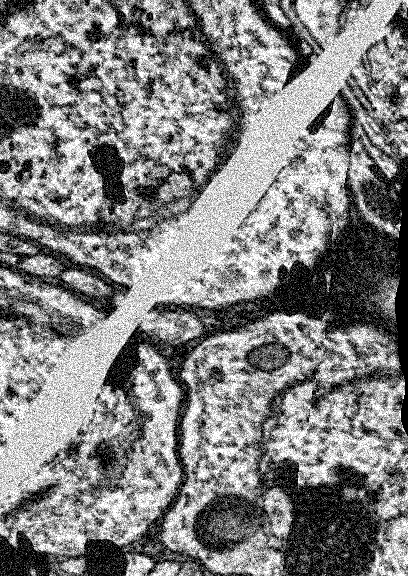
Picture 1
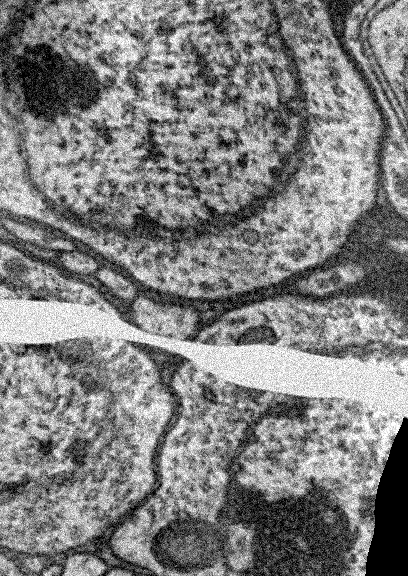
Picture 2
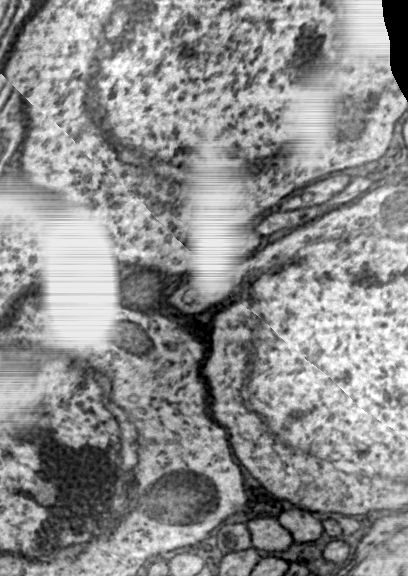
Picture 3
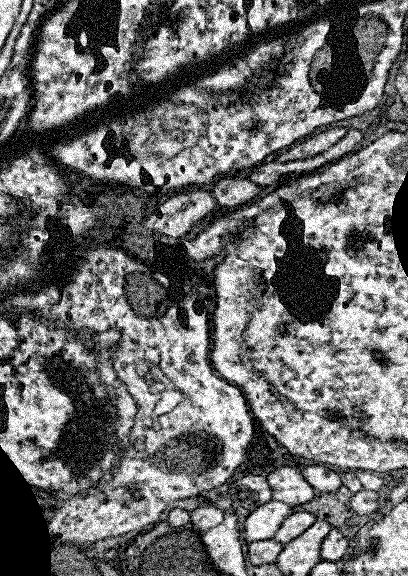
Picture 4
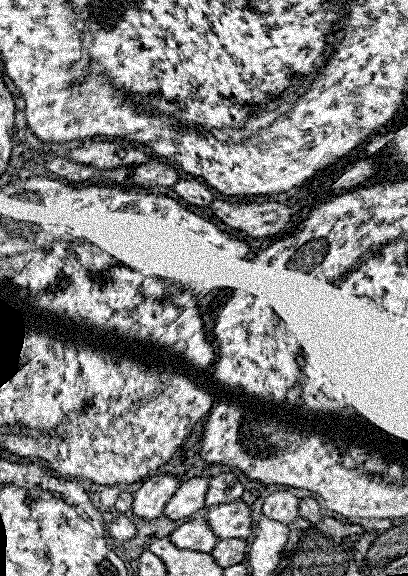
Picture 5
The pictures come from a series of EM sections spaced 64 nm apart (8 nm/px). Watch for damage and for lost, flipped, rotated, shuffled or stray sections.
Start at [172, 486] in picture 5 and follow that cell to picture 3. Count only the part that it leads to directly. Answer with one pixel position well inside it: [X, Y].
[304, 528]

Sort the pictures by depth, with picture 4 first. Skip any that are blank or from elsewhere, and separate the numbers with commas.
4, 3, 5, 1, 2

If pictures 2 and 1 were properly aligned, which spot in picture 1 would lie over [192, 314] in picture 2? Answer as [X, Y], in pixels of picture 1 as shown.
[190, 321]

